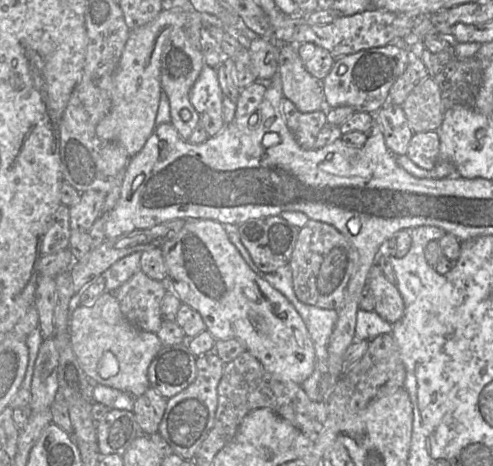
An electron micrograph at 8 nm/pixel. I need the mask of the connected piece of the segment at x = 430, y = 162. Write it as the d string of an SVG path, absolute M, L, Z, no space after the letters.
M436 131L414 133L406 155L417 166L430 170L440 163L440 140Z

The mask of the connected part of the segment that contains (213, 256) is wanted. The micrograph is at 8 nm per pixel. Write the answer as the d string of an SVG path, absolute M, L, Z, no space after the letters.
M208 219L186 220L183 228L161 247L167 273L163 282L167 291L173 291L182 304L199 312L205 330L216 340L240 341L245 351L257 358L274 377L302 384L313 373L316 356L308 329L293 304L249 267L229 239L223 224Z

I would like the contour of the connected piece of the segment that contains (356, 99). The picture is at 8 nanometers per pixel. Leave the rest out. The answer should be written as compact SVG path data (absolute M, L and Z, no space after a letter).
M400 42L337 58L329 74L322 80L326 108L350 106L355 111L376 113L387 105L389 91L403 75L409 60L410 49Z

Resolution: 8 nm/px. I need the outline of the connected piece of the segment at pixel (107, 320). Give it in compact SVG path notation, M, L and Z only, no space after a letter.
M103 292L93 303L75 306L70 317L69 334L81 368L94 382L134 398L149 388L148 366L163 345L156 333L140 330L124 317L114 293Z

